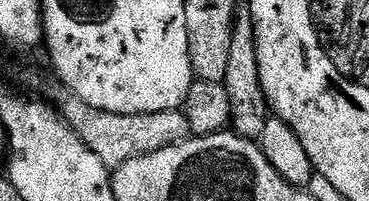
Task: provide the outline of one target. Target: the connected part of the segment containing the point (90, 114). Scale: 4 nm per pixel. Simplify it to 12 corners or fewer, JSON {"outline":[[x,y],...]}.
{"outline":[[76,97],[59,111],[110,169],[191,135],[181,109],[116,115]]}

